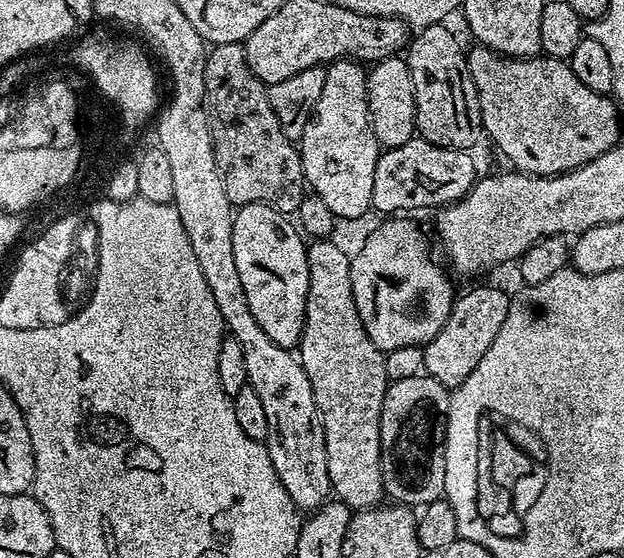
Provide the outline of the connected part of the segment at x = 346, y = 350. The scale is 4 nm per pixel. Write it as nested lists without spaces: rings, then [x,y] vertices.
[[[317,239],[308,246],[309,290],[305,308],[305,326],[301,332],[299,356],[307,379],[311,379],[311,391],[315,395],[317,410],[325,432],[327,447],[327,471],[329,484],[336,500],[348,505],[350,510],[360,511],[374,508],[382,500],[381,487],[381,412],[383,399],[391,382],[385,370],[385,353],[367,335],[363,319],[355,307],[350,254],[344,253],[333,239]]]

